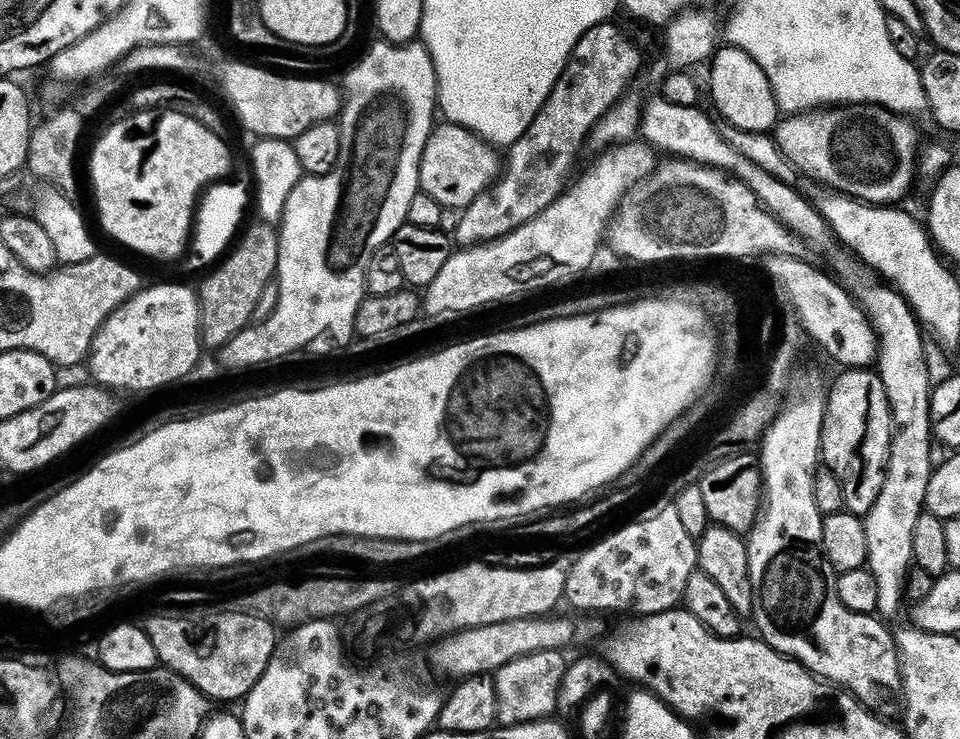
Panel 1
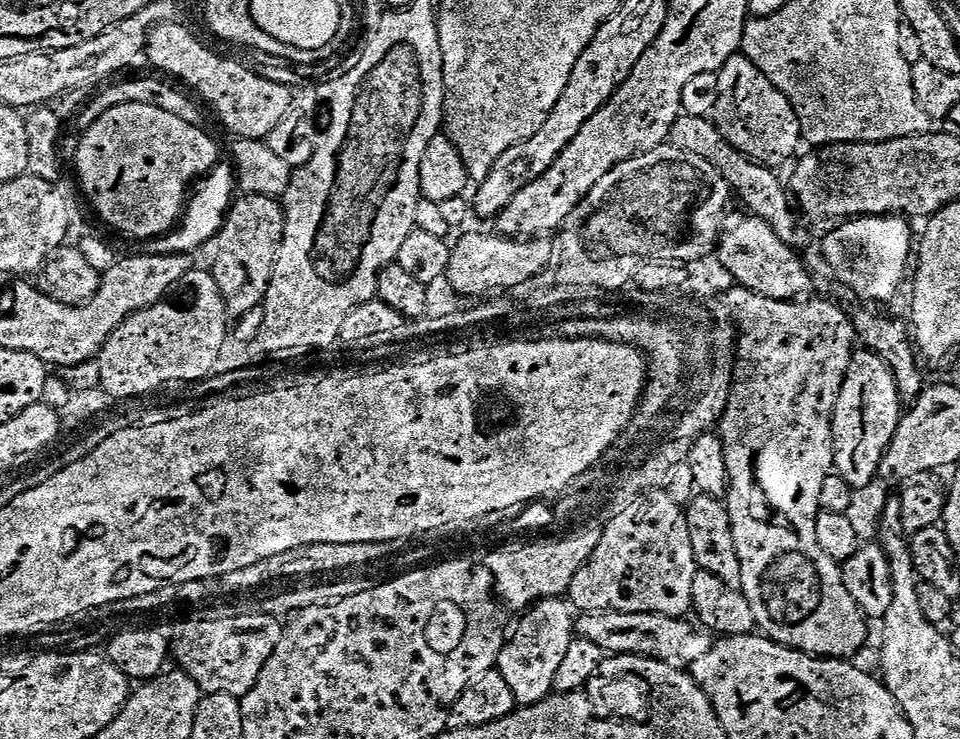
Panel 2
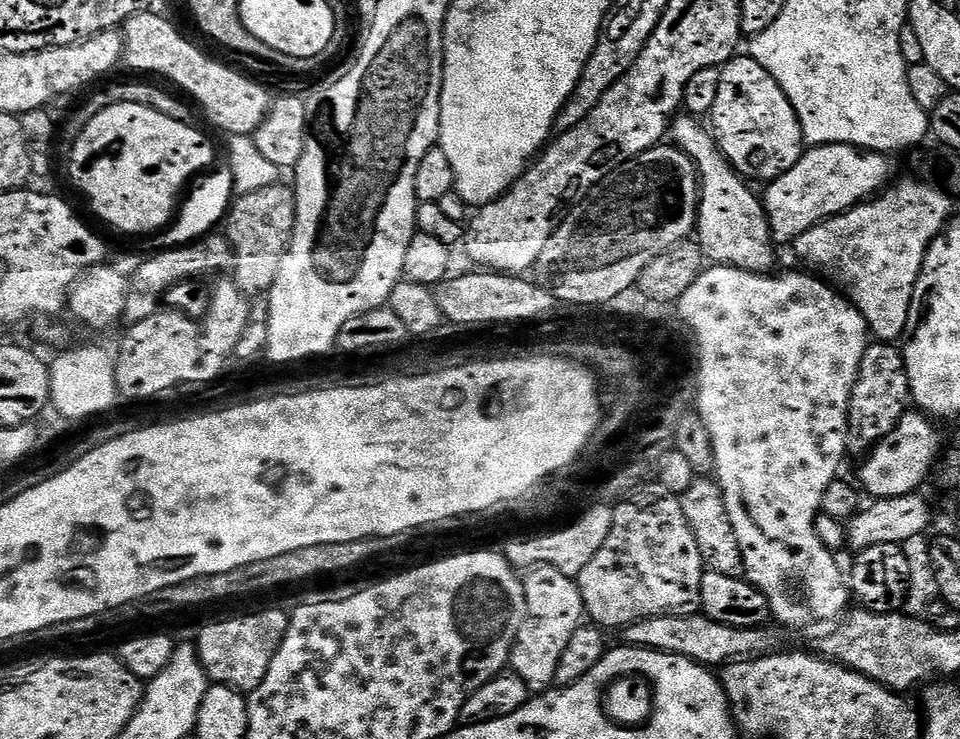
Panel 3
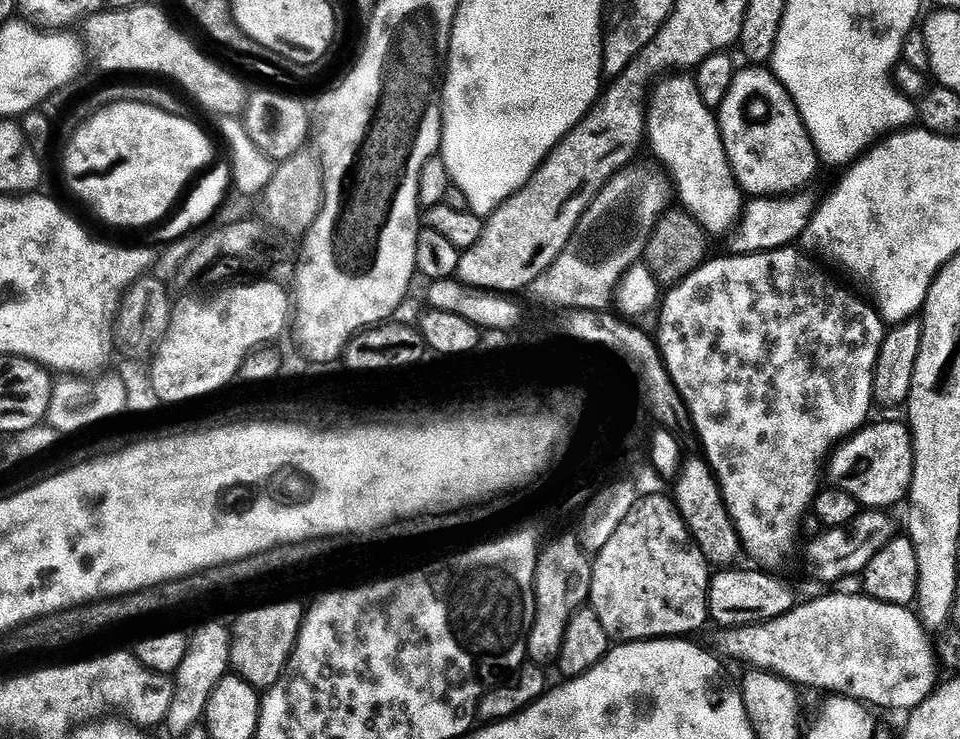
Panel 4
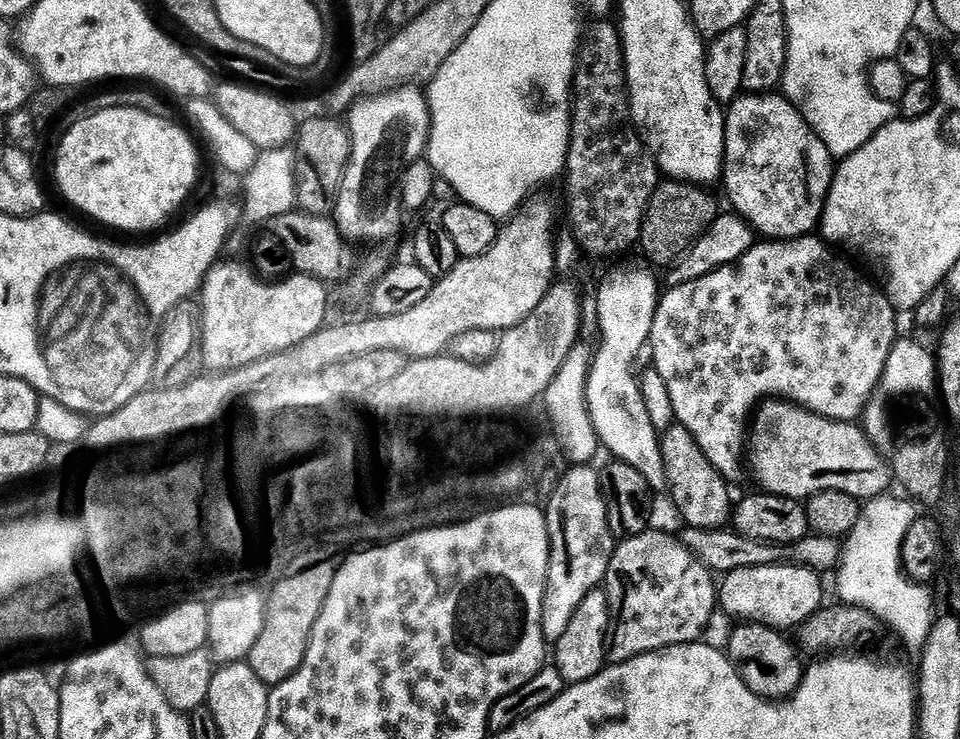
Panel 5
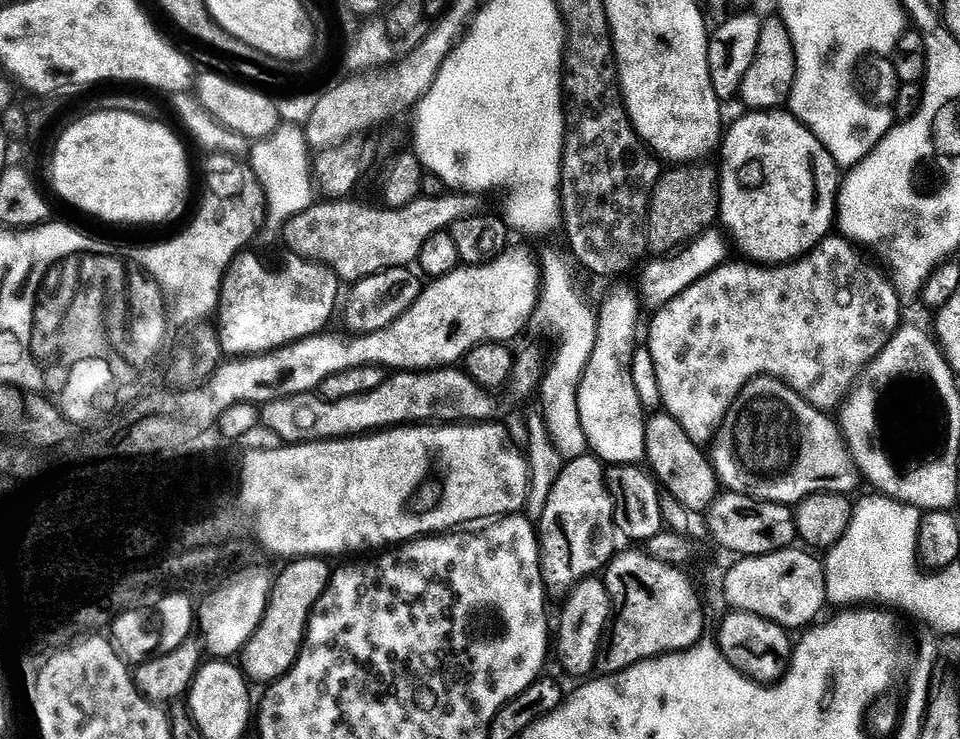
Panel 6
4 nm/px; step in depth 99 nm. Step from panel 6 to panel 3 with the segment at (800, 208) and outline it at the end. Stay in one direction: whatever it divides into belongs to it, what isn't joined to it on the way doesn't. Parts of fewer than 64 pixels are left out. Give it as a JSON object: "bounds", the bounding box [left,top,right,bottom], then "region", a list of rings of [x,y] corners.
{"bounds":[710,54,806,182],"region":[[[737,54],[720,68],[718,98],[710,113],[710,131],[729,164],[744,178],[771,182],[794,167],[806,151],[804,131],[794,106],[760,65],[759,59]]]}

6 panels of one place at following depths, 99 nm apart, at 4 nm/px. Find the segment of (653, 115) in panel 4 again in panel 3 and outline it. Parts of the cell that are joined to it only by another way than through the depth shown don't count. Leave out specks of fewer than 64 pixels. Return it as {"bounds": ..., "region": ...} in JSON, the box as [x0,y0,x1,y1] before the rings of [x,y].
{"bounds":[670,114,774,272],"region":[[[680,114],[670,125],[675,147],[686,153],[697,166],[700,181],[700,205],[697,208],[696,242],[705,261],[728,264],[751,272],[768,272],[774,264],[773,238],[763,201],[748,188],[749,183],[720,152],[716,137],[699,119]]]}

